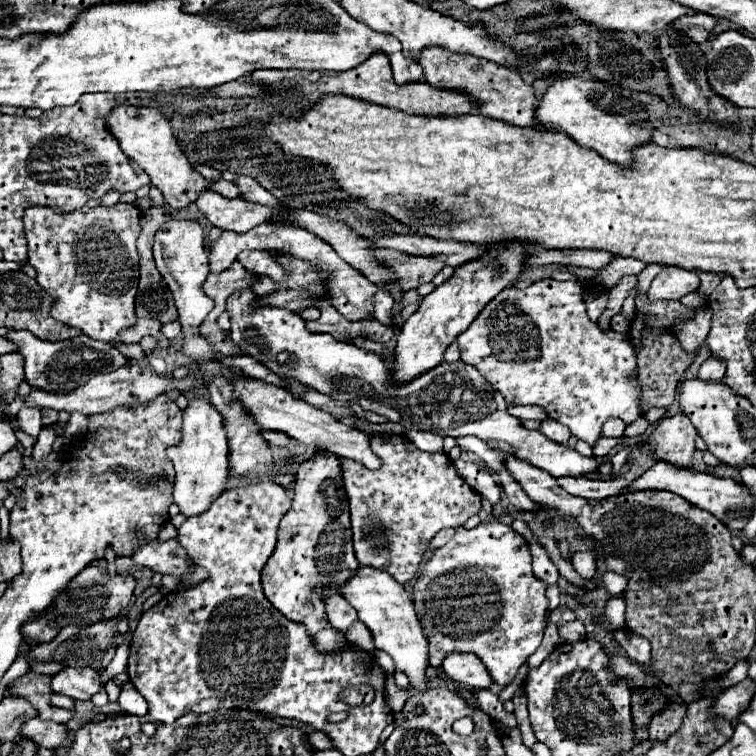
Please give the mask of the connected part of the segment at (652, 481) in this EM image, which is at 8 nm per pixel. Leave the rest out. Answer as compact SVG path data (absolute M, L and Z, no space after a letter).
M657 460L649 470L645 470L645 474L635 478L625 490L627 492L667 490L667 492L679 494L681 498L685 498L685 500L693 502L695 506L721 518L721 522L725 522L725 526L729 526L731 532L741 532L747 526L747 522L751 518L751 510L753 510L753 494L747 490L745 484L739 484L739 482L727 480L727 478L715 478L707 472L697 472L693 468L673 466L673 464L663 462L663 460Z

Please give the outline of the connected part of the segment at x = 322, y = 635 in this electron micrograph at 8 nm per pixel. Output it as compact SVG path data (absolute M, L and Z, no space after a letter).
M329 628L329 630L321 630L317 636L315 636L315 648L323 654L333 654L333 652L339 652L343 650L345 646L349 646L349 642L343 638L341 632Z

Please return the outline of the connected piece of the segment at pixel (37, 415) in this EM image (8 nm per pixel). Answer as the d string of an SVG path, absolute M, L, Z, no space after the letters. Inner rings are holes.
M21 408L19 414L17 414L17 424L19 428L29 434L29 436L37 436L39 430L41 430L41 410L37 408Z

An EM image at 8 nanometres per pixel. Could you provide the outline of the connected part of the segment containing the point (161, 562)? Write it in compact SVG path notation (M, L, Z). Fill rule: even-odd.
M175 538L167 542L141 542L141 548L133 554L133 562L139 568L151 568L153 572L161 574L175 574L179 580L191 564Z

